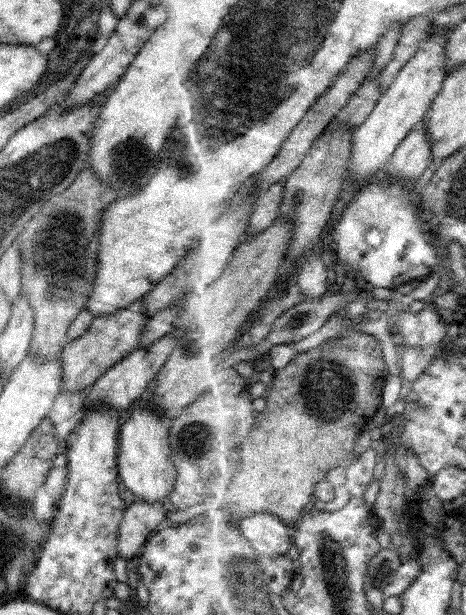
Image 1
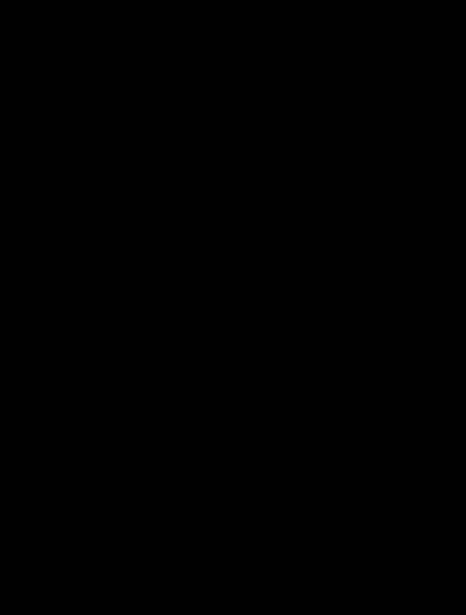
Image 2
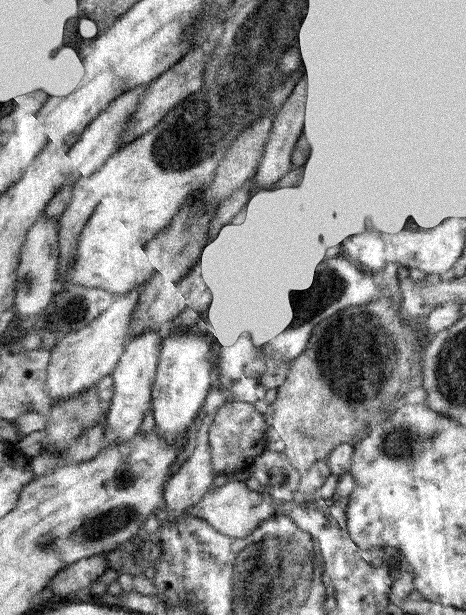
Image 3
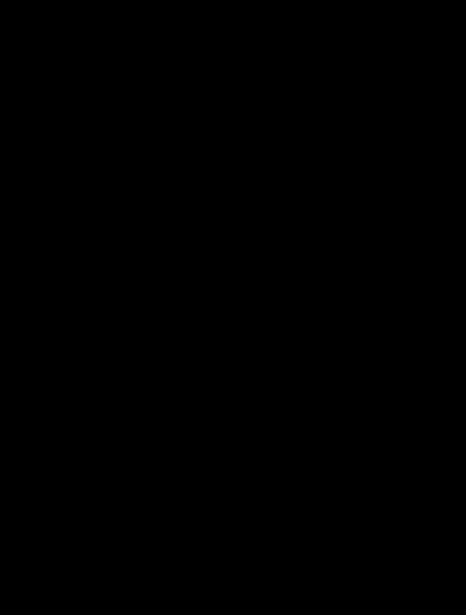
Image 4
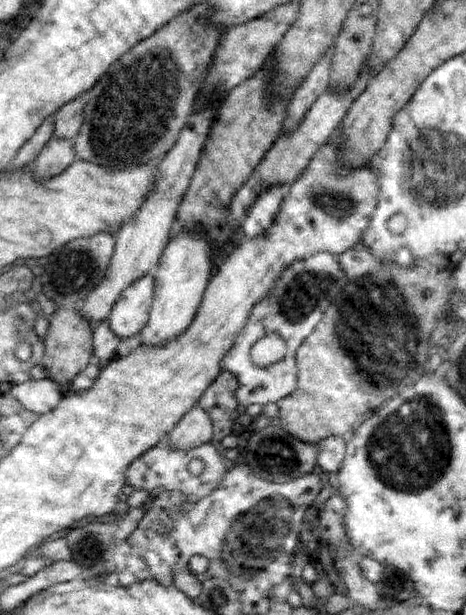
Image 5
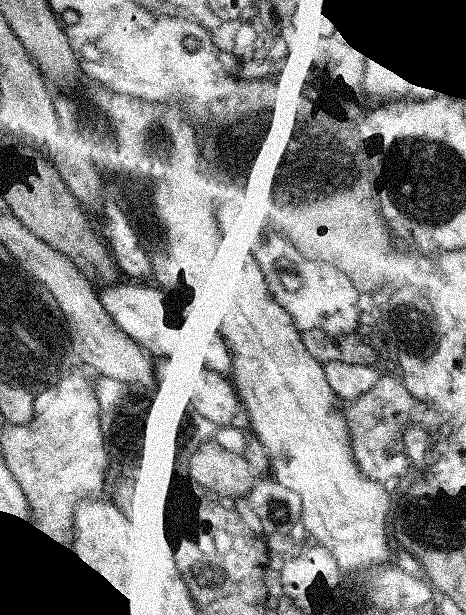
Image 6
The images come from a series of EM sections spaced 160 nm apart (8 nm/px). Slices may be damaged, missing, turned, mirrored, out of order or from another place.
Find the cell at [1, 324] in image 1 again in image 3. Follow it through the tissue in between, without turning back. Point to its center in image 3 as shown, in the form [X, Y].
[38, 276]

